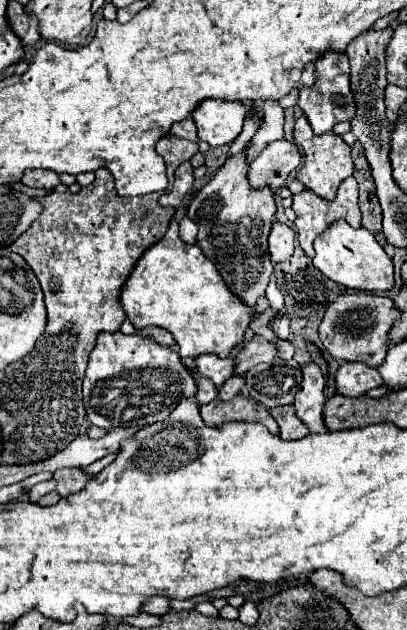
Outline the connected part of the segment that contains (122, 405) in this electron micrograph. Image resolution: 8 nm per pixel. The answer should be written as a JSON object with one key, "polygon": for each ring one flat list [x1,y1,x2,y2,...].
{"polygon":[[120,331,98,335,96,347,90,353,84,377,84,407,88,421,96,427,112,429,118,425,140,427,154,421,164,421,178,401,196,395,198,387,190,371,182,365,172,347,162,347,156,341]]}

